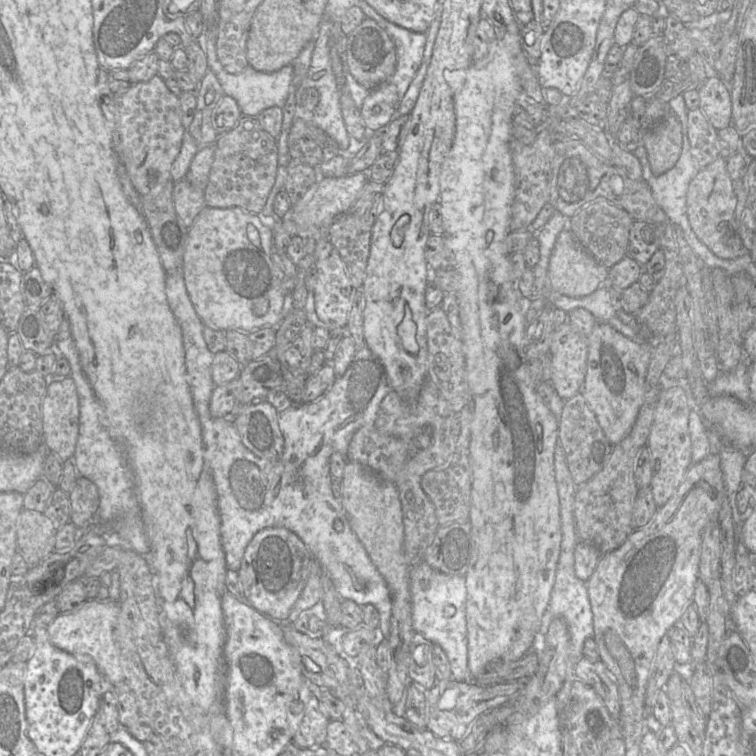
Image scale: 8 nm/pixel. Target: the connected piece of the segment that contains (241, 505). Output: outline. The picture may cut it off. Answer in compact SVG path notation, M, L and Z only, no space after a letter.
M182 268L176 272L167 273L165 292L169 307L182 331L186 380L201 425L204 457L209 465L217 493L221 544L227 570L238 572L246 547L260 530L270 527L286 528L295 533L307 546L342 599L354 601L360 606L371 604L377 608L380 616L378 633L380 638L387 638L390 633L392 610L389 587L351 529L341 500L333 495L330 474L332 454L340 453L345 456L354 433L360 428L374 426L380 404L391 390L382 362L366 345L358 349L344 375L336 378L324 395L311 403L293 404L278 413L279 427L284 437L282 456L275 461L260 458L244 446L232 417L214 418L210 414L209 404L215 388L212 378L212 363L215 354L207 347L203 335L204 324L190 300Z

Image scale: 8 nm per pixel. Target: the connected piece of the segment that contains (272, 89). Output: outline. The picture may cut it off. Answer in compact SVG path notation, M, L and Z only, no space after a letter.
M203 25L203 32L206 41L206 61L208 69L218 79L224 95L230 96L236 100L243 116L257 117L263 110L270 107L280 107L286 103L289 94L289 86L292 80L293 67L291 64L282 67L275 72L257 71L248 65L238 74L226 72L219 62L216 54L216 30L206 30Z

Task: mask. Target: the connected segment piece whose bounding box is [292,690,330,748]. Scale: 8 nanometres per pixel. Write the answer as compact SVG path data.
M316 690L305 705L303 720L293 735L292 742L300 748L325 746L329 721L319 708Z

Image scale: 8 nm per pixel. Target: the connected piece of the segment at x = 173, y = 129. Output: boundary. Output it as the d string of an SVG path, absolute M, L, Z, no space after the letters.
M155 75L149 81L131 84L123 92L113 95L114 123L122 142L122 158L130 181L141 197L156 197L171 179L171 167L182 147L185 128L181 123L179 97L165 85L164 79Z

